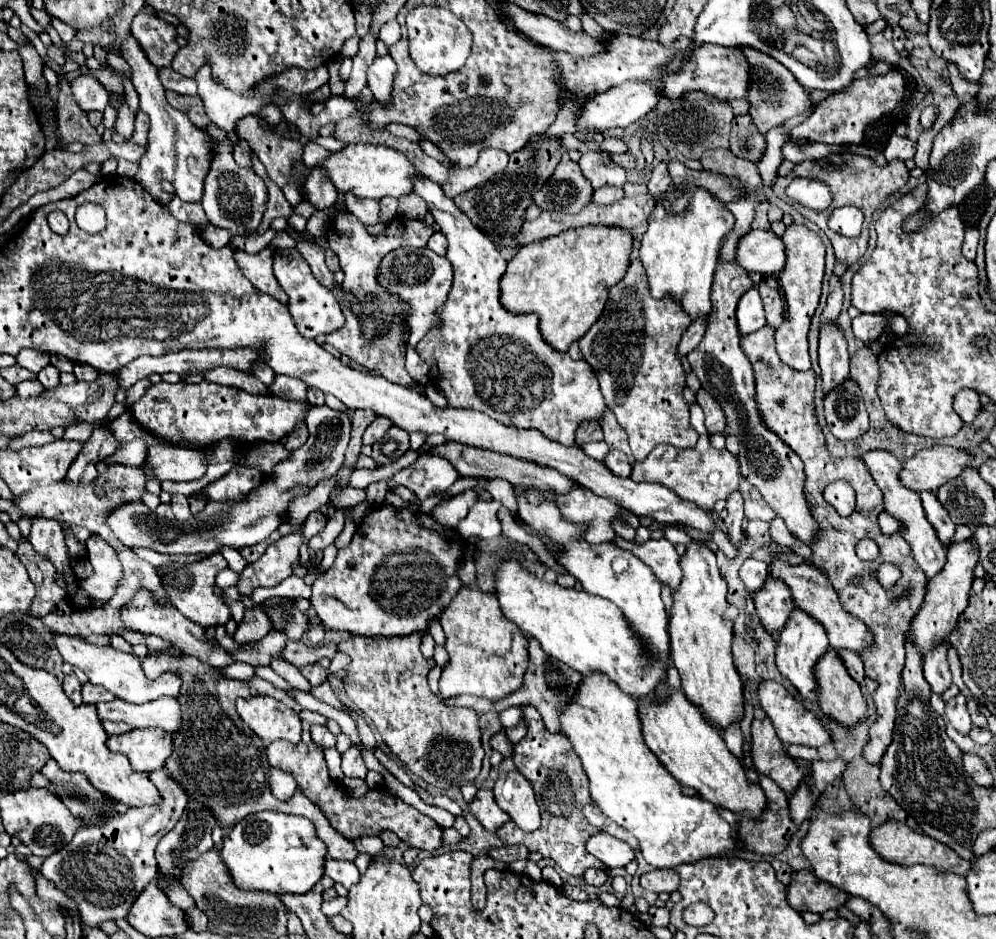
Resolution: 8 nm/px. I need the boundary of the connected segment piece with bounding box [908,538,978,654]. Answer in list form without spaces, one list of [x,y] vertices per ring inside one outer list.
[[[970,538],[962,542],[952,542],[948,546],[946,564],[934,578],[928,580],[924,604],[916,614],[916,618],[912,620],[912,630],[908,630],[908,636],[916,636],[916,646],[920,646],[920,654],[924,654],[924,650],[930,650],[930,646],[936,646],[936,642],[948,638],[950,632],[956,628],[958,616],[968,606],[976,564],[978,564],[978,546]]]

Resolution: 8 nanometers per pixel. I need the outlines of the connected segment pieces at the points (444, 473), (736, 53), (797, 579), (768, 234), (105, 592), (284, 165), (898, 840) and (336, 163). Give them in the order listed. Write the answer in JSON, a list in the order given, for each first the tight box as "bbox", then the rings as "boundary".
[{"bbox":[388,454,460,512],"boundary":[[[422,454],[412,466],[396,472],[388,480],[388,486],[390,490],[394,490],[396,486],[406,486],[412,492],[416,492],[420,500],[408,504],[408,510],[416,512],[420,510],[420,502],[424,498],[448,490],[458,478],[460,474],[446,458],[436,456],[436,454]]]},{"bbox":[660,46,750,100],"boundary":[[[702,46],[696,50],[696,54],[682,66],[682,70],[674,76],[666,76],[660,82],[662,88],[662,98],[676,100],[682,98],[686,92],[692,90],[702,90],[710,96],[724,98],[724,100],[734,100],[734,98],[744,98],[748,88],[750,88],[750,64],[744,56],[742,50],[738,48],[722,48],[722,46]]]},{"bbox":[770,560,872,654],"boundary":[[[774,560],[772,562],[772,570],[770,570],[772,576],[784,580],[790,590],[792,590],[792,598],[796,602],[796,606],[804,608],[810,616],[814,616],[818,622],[824,624],[826,632],[828,632],[828,640],[830,640],[830,648],[834,650],[852,650],[856,654],[862,654],[866,648],[872,646],[872,632],[870,628],[858,620],[856,616],[848,614],[848,610],[844,610],[834,586],[830,584],[830,580],[814,566],[810,564],[800,564],[800,566],[788,566],[786,562],[778,562]]]},{"bbox":[736,230,786,274],"boundary":[[[750,230],[740,240],[736,262],[748,272],[780,274],[786,264],[784,242],[772,230]]]},{"bbox":[80,534,122,602],"boundary":[[[90,534],[90,538],[86,540],[86,550],[94,572],[90,578],[80,580],[80,586],[82,590],[88,592],[90,598],[106,602],[108,598],[114,596],[116,584],[120,582],[120,576],[122,576],[122,566],[112,546],[106,544],[96,534]]]},{"bbox":[236,116,306,194],"boundary":[[[246,116],[238,120],[236,134],[250,142],[258,160],[266,166],[272,182],[276,182],[280,188],[284,188],[286,184],[296,184],[300,194],[304,194],[306,176],[298,182],[292,176],[294,162],[302,162],[302,142],[300,140],[290,140],[290,138],[274,134],[270,128],[262,128],[256,116]]]},{"bbox":[870,822,972,876],"boundary":[[[884,822],[876,828],[872,828],[870,832],[870,846],[886,860],[892,864],[900,864],[900,866],[914,866],[914,864],[924,864],[924,866],[932,866],[936,872],[944,874],[944,872],[954,872],[960,876],[966,876],[972,870],[972,860],[964,860],[960,858],[954,850],[950,850],[948,846],[944,846],[942,842],[936,842],[934,838],[928,838],[926,834],[918,834],[912,828],[908,828],[906,824],[900,822]]]},{"bbox":[320,144,422,200],"boundary":[[[348,144],[342,152],[330,154],[328,160],[324,160],[320,166],[326,168],[328,176],[336,184],[338,192],[352,192],[360,198],[374,198],[380,200],[384,196],[400,198],[404,194],[410,194],[414,190],[412,180],[422,178],[414,164],[396,148],[384,146],[384,144]]]}]

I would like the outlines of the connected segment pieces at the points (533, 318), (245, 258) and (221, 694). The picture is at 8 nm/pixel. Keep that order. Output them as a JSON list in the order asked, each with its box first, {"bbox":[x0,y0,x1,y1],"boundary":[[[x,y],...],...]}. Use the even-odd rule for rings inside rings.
[{"bbox":[414,178,606,446],"boundary":[[[426,178],[416,182],[414,192],[426,200],[430,214],[436,218],[436,224],[440,224],[442,234],[448,240],[446,258],[454,266],[454,284],[448,300],[438,308],[438,322],[416,346],[416,352],[430,368],[430,382],[434,378],[434,386],[444,392],[450,408],[478,410],[502,422],[504,426],[540,430],[546,438],[558,444],[575,446],[574,436],[578,426],[584,420],[602,420],[606,408],[594,372],[584,360],[572,360],[566,352],[554,350],[542,338],[538,314],[514,314],[502,306],[500,278],[508,262],[502,258],[492,240],[486,238],[472,222],[468,222],[466,214],[456,208],[454,200],[444,196],[442,188]]]},{"bbox":[234,248,288,306],"boundary":[[[266,248],[258,254],[248,254],[244,250],[236,250],[234,252],[234,260],[238,264],[238,268],[242,270],[242,274],[262,292],[270,294],[272,298],[276,298],[278,302],[282,302],[286,306],[288,296],[282,290],[282,286],[278,284],[274,270],[272,270],[272,250]]]},{"bbox":[142,652,358,861],"boundary":[[[150,652],[144,658],[142,668],[148,674],[148,678],[156,678],[164,670],[172,670],[180,674],[182,690],[178,702],[182,710],[186,710],[184,716],[186,730],[174,736],[174,752],[172,758],[168,758],[166,768],[170,776],[176,778],[180,784],[186,784],[190,780],[196,782],[196,800],[202,800],[206,806],[210,806],[210,810],[216,814],[222,828],[232,826],[240,822],[240,818],[262,810],[298,814],[310,818],[316,824],[318,837],[327,846],[327,857],[354,861],[358,852],[353,842],[343,838],[330,826],[326,816],[320,814],[318,806],[312,804],[302,790],[298,790],[294,798],[290,798],[288,802],[276,800],[268,790],[270,764],[264,754],[264,746],[260,744],[260,738],[242,722],[242,718],[236,712],[236,698],[250,696],[248,682],[226,678],[220,674],[218,668],[186,654],[174,656],[168,652]]]}]

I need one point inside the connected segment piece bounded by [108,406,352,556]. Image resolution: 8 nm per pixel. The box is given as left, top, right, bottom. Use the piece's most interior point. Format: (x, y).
(236, 524)

